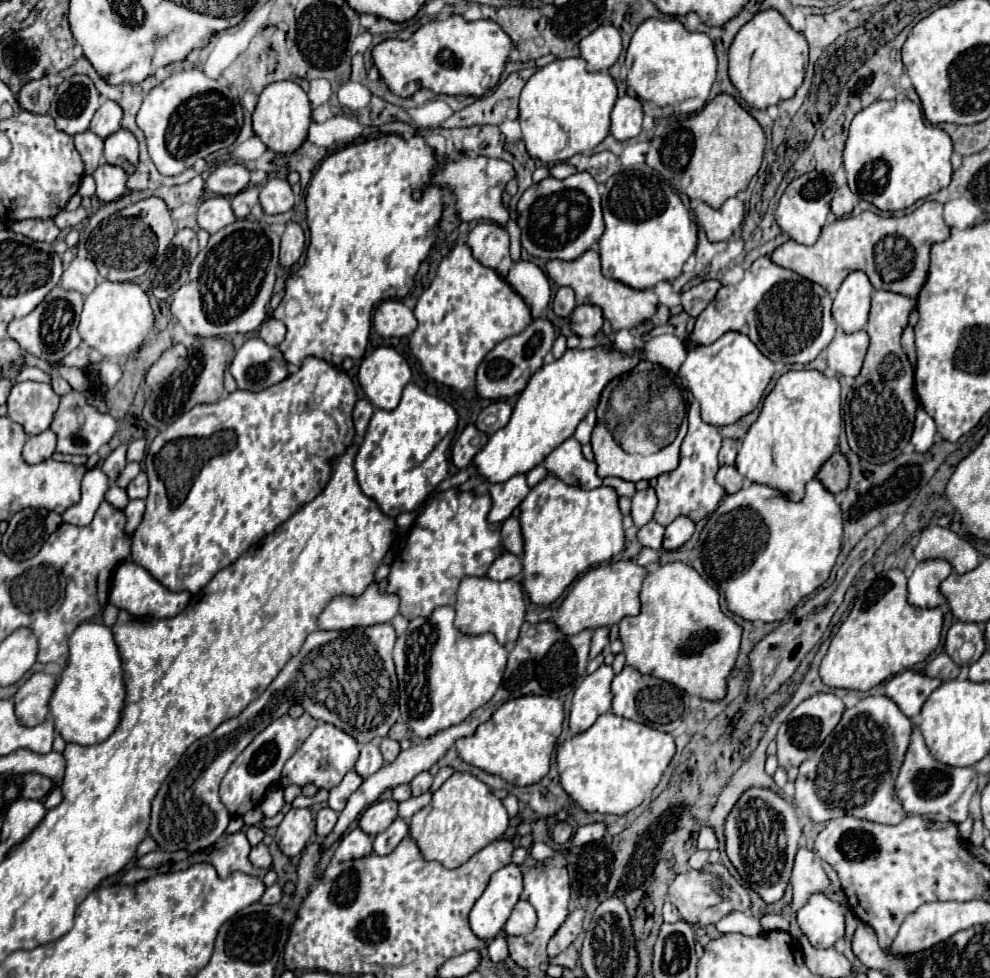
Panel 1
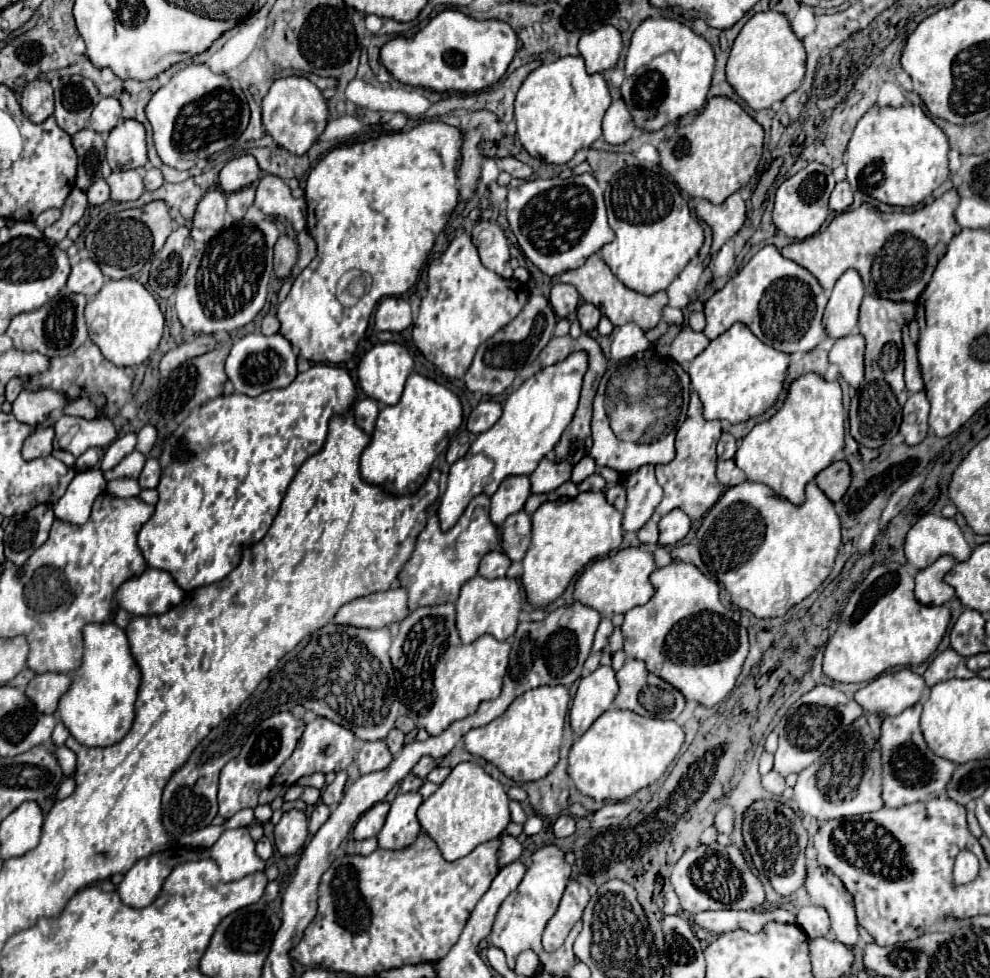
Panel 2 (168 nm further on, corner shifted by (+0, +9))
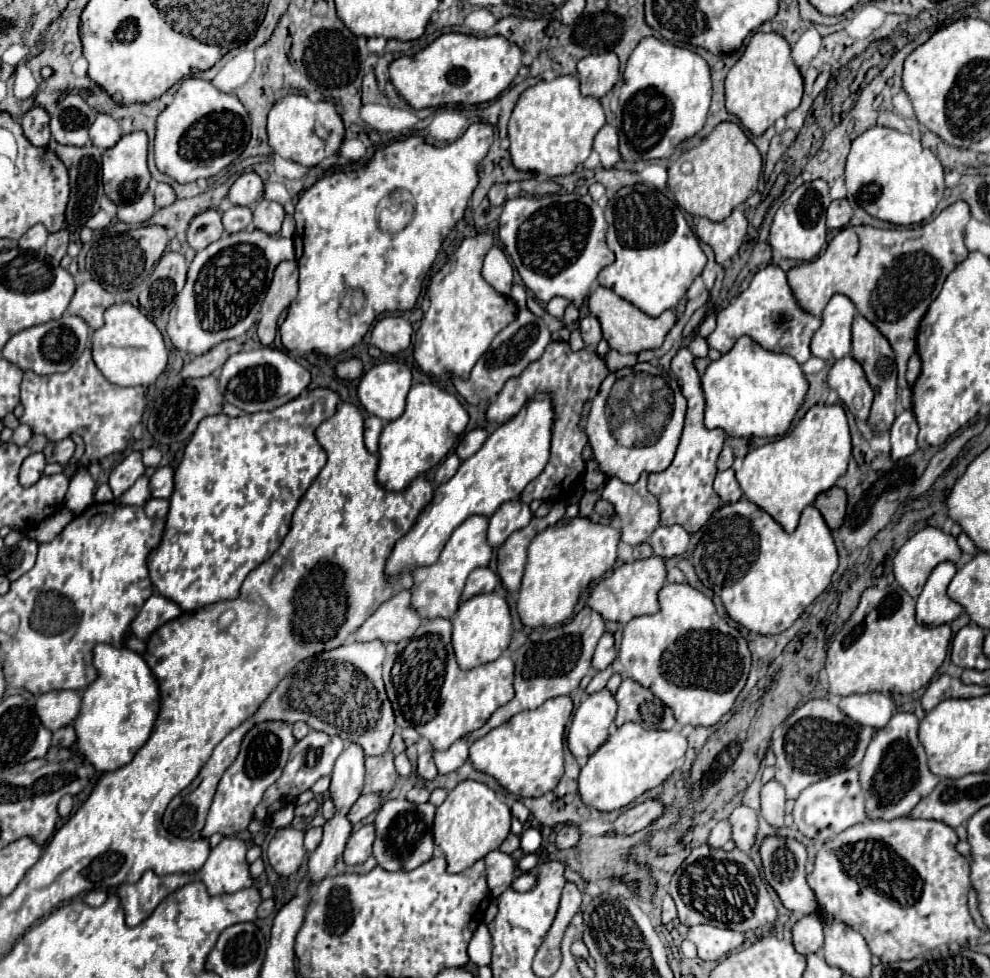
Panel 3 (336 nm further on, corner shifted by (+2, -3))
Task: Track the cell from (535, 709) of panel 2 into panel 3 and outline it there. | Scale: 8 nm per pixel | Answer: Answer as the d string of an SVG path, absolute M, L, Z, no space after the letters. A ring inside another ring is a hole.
M553 697L533 711L521 711L501 727L491 729L485 737L473 741L469 745L469 761L477 771L495 777L513 795L541 797L555 789L563 775L563 737L571 711L571 697Z

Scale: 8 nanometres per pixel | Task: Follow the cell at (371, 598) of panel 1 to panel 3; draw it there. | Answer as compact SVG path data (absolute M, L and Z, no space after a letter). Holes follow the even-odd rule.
M399 591L389 601L385 601L355 633L353 641L373 641L381 639L383 643L397 643L399 639L407 639L419 627L421 617L411 609L411 593Z

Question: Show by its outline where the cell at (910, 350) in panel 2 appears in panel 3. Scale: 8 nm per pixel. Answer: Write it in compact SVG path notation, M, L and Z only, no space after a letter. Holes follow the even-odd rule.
M955 201L943 209L933 221L913 229L875 229L875 227L845 227L813 261L805 261L789 269L789 285L799 299L799 305L813 315L821 315L835 293L847 295L857 311L875 323L889 339L899 373L899 397L903 409L911 409L911 385L905 377L907 361L915 353L915 333L927 307L939 295L945 277L957 263L967 257L963 243L963 227L971 217L965 201ZM859 235L865 235L865 245Z

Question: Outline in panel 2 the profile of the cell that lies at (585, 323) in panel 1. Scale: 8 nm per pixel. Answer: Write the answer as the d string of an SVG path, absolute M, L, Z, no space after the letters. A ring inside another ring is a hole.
M583 303L583 305L579 307L577 319L579 319L579 323L581 323L581 329L587 333L587 331L591 331L591 329L597 329L597 323L599 323L599 319L601 319L601 311L599 311L595 305L591 305L591 303Z

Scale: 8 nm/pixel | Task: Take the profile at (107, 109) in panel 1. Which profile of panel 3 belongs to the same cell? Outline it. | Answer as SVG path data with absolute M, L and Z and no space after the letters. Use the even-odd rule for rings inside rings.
M97 115L95 123L91 125L89 129L89 137L91 137L91 143L95 147L101 147L101 149L109 149L113 147L119 137L121 137L121 129L119 129L119 123L111 117L111 115Z

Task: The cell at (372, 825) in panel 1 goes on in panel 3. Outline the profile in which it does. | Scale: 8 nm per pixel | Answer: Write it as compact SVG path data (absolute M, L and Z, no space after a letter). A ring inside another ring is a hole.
M367 823L367 825L363 825L361 829L357 829L355 833L349 835L349 841L347 841L345 851L343 851L343 861L349 867L363 863L371 855L373 841L375 841L375 825Z

